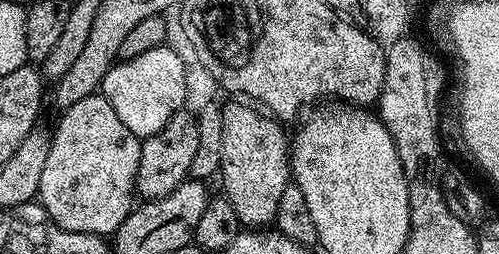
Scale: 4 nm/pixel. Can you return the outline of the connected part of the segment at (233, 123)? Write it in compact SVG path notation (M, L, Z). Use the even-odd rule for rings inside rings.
M246 101L230 103L221 108L224 121L224 145L220 180L224 198L236 209L239 224L246 229L266 229L274 223L280 196L292 181L290 170L291 144L277 118L269 119L257 106Z

